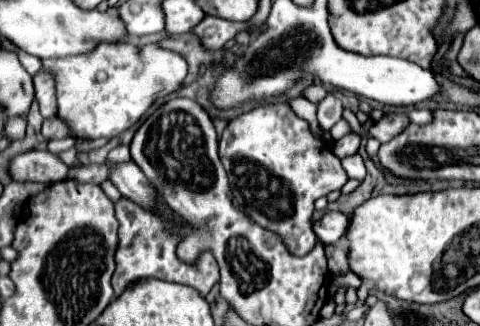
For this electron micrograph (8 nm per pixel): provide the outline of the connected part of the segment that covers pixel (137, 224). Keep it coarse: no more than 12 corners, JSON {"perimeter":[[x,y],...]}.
{"perimeter":[[156,190],[146,210],[116,202],[120,296],[134,280],[192,286],[206,296],[220,278],[204,250],[194,264],[176,248],[192,232]]}

